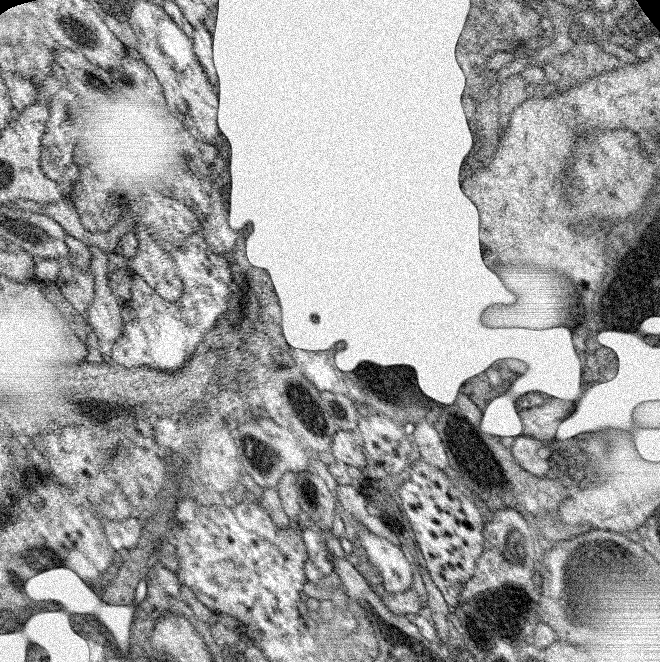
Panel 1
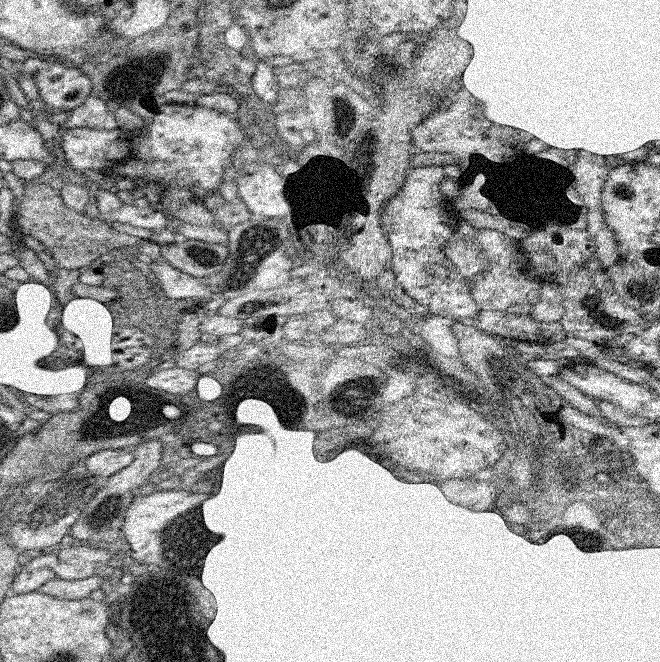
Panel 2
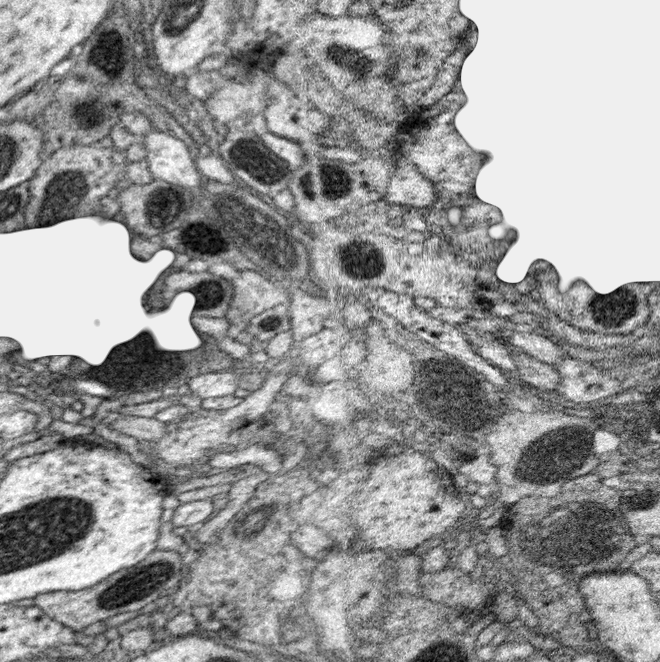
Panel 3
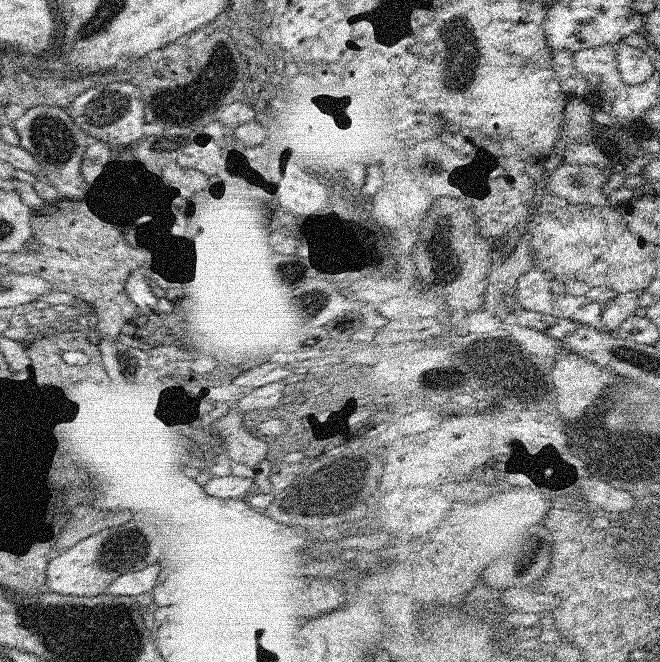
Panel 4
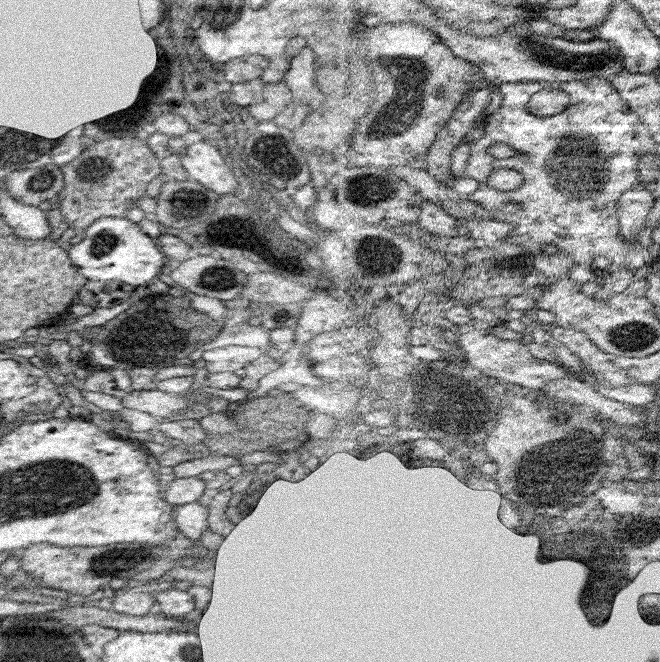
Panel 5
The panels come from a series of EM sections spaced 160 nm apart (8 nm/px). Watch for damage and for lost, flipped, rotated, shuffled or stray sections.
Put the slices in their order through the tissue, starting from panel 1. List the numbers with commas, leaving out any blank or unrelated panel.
1, 2, 4, 5, 3

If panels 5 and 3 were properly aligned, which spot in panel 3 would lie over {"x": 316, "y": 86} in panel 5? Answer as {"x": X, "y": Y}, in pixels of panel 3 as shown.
{"x": 276, "y": 80}

